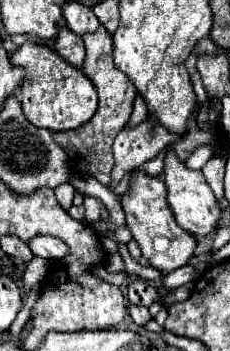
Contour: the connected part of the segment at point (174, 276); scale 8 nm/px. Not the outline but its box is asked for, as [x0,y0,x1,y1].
[163,265,194,290]

